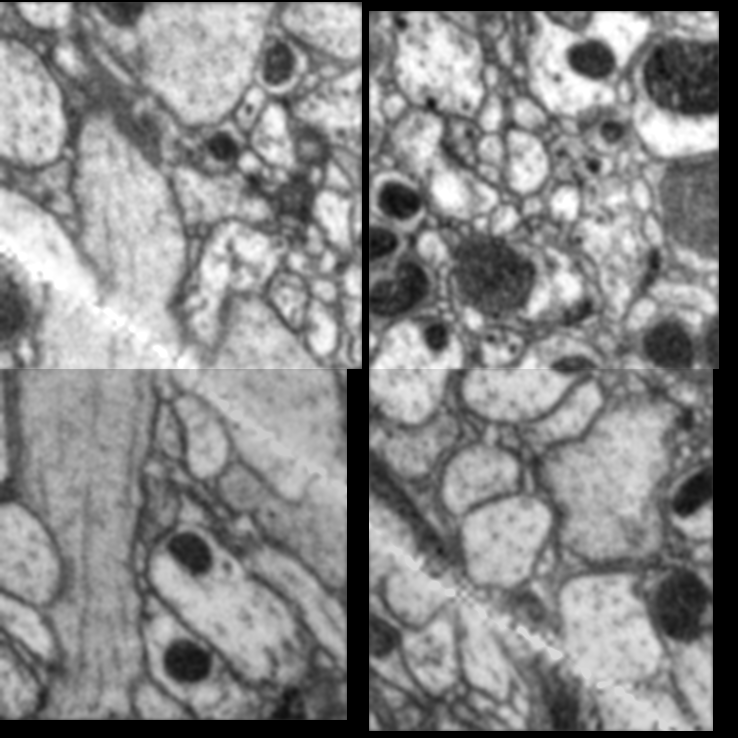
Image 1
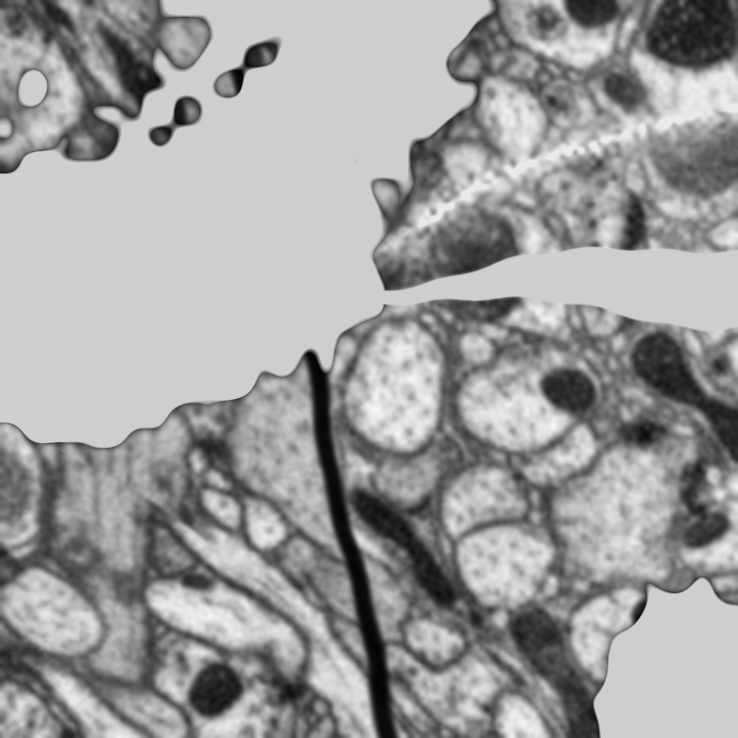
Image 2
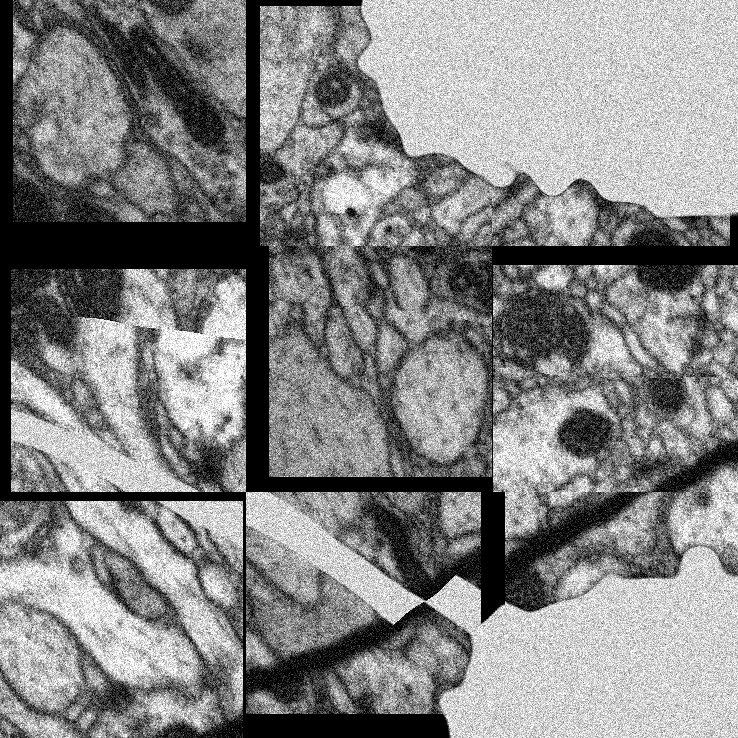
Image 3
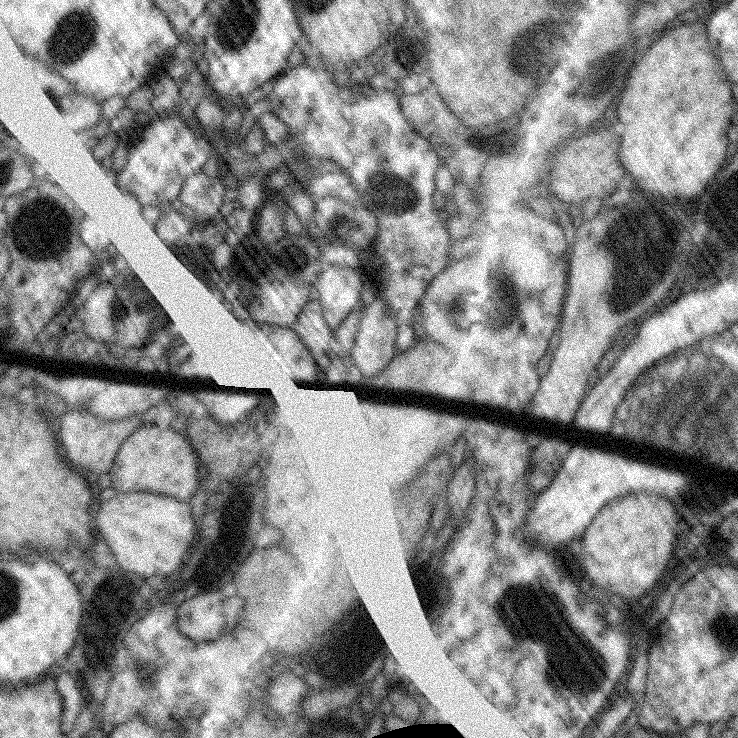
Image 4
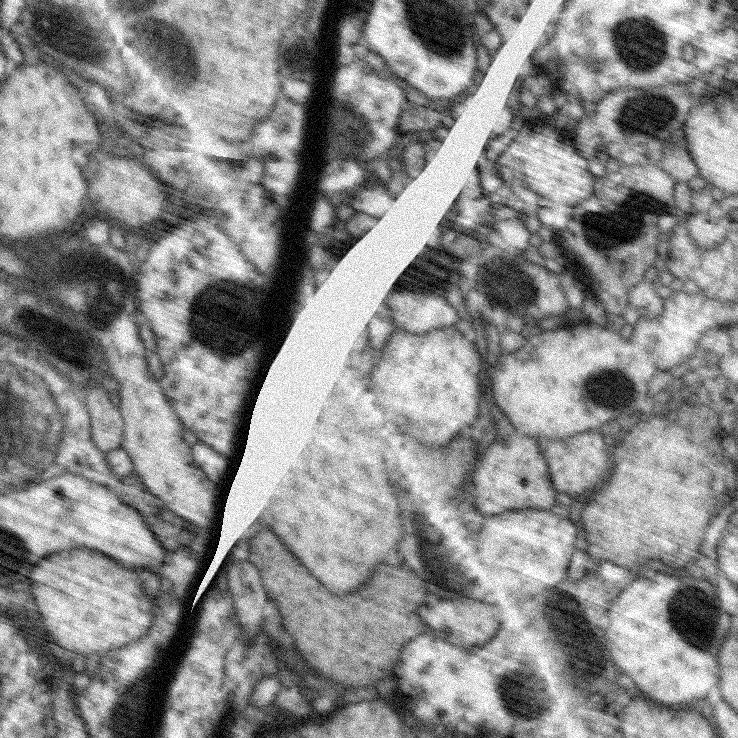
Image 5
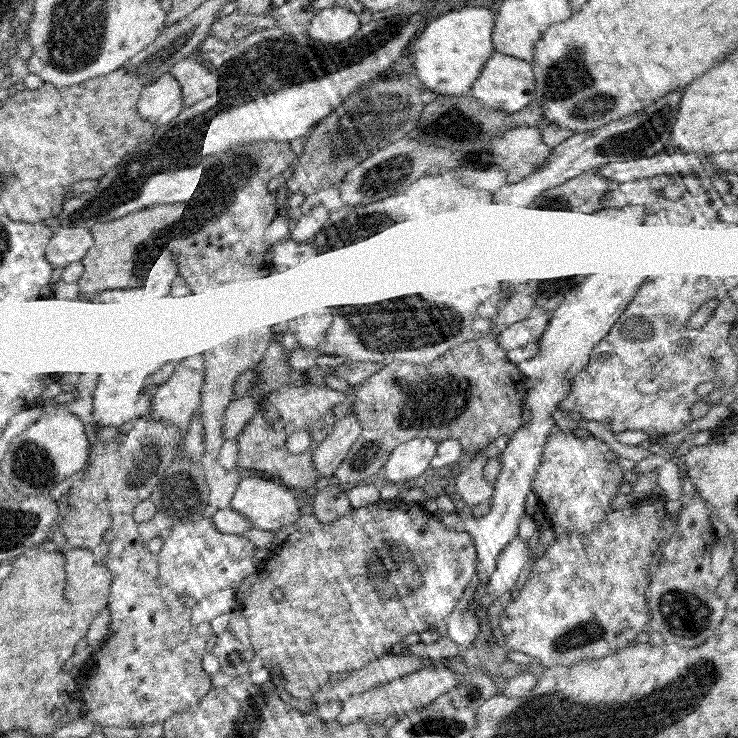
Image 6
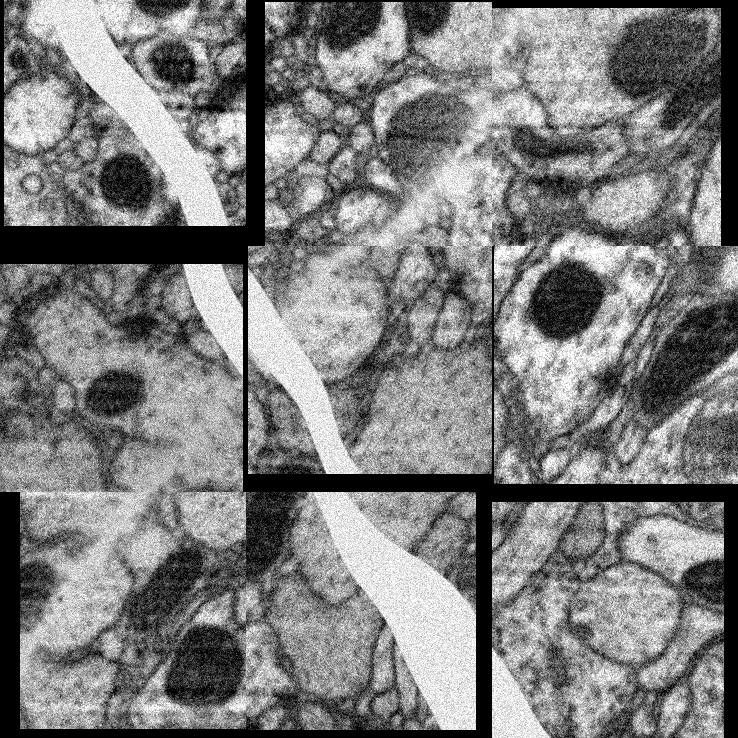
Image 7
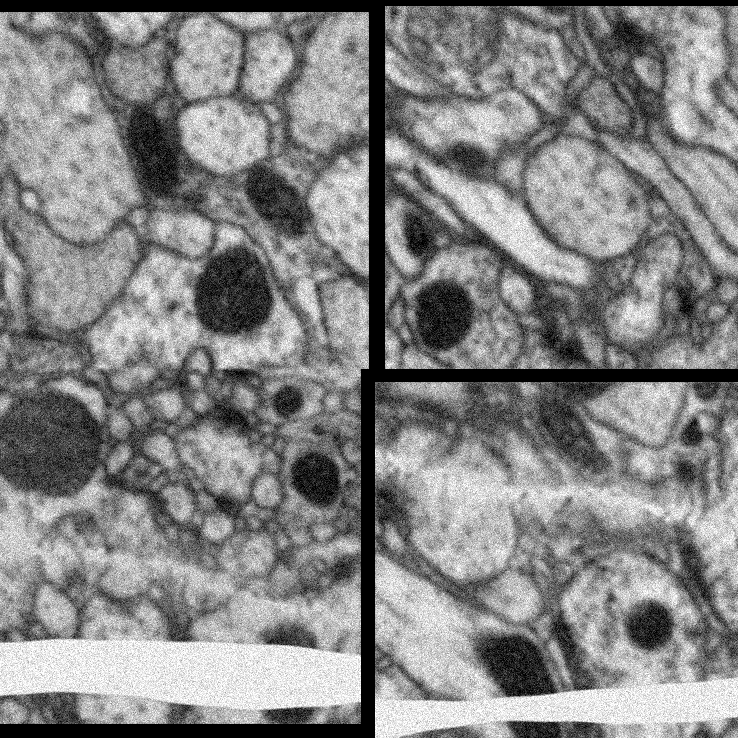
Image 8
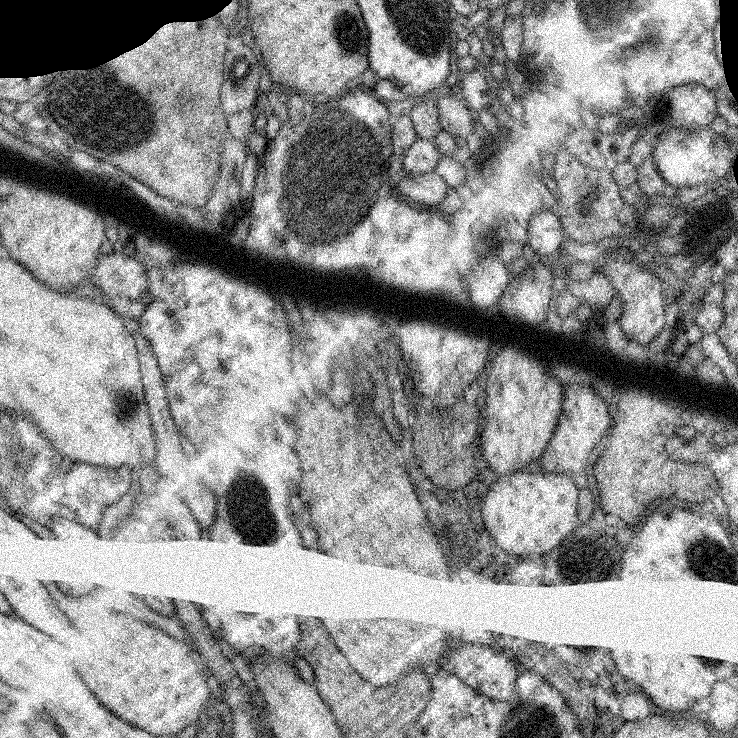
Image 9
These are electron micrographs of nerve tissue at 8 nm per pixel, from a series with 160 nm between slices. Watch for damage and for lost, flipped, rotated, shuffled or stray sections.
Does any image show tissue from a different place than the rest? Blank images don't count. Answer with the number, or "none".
6

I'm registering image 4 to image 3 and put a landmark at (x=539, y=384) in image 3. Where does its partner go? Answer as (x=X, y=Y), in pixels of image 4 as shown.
(x=111, y=351)

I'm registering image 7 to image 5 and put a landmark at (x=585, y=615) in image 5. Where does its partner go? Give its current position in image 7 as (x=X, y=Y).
(x=160, y=572)

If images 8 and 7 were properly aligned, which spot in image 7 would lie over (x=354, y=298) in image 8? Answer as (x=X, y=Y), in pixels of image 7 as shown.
(x=76, y=674)

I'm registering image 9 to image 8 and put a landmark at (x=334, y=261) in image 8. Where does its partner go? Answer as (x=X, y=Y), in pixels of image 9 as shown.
(x=629, y=699)

